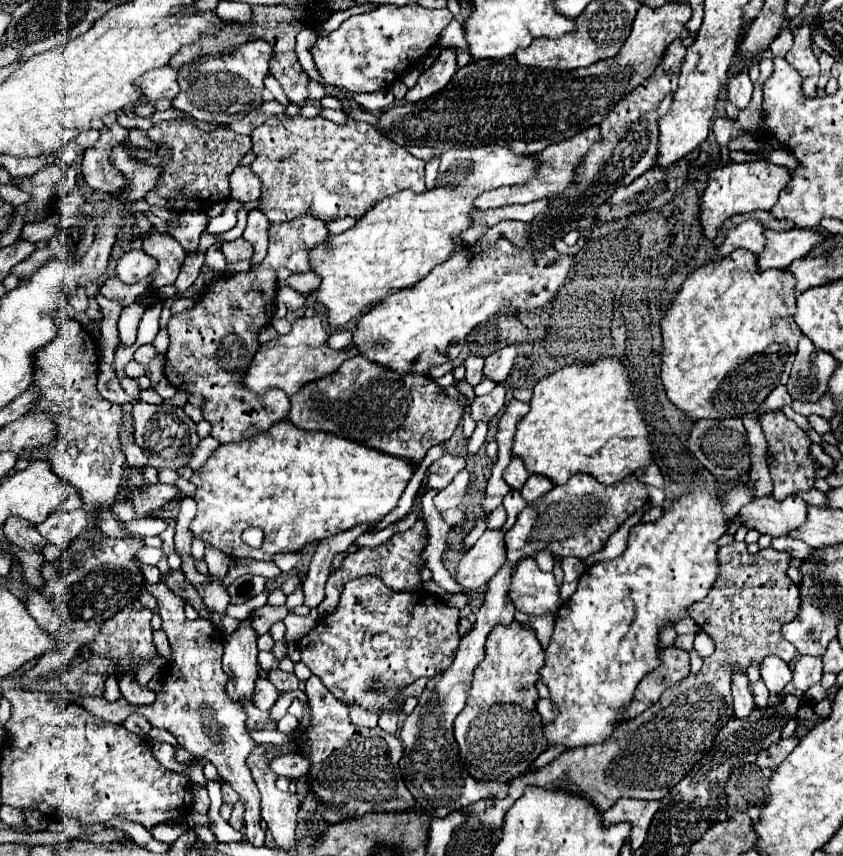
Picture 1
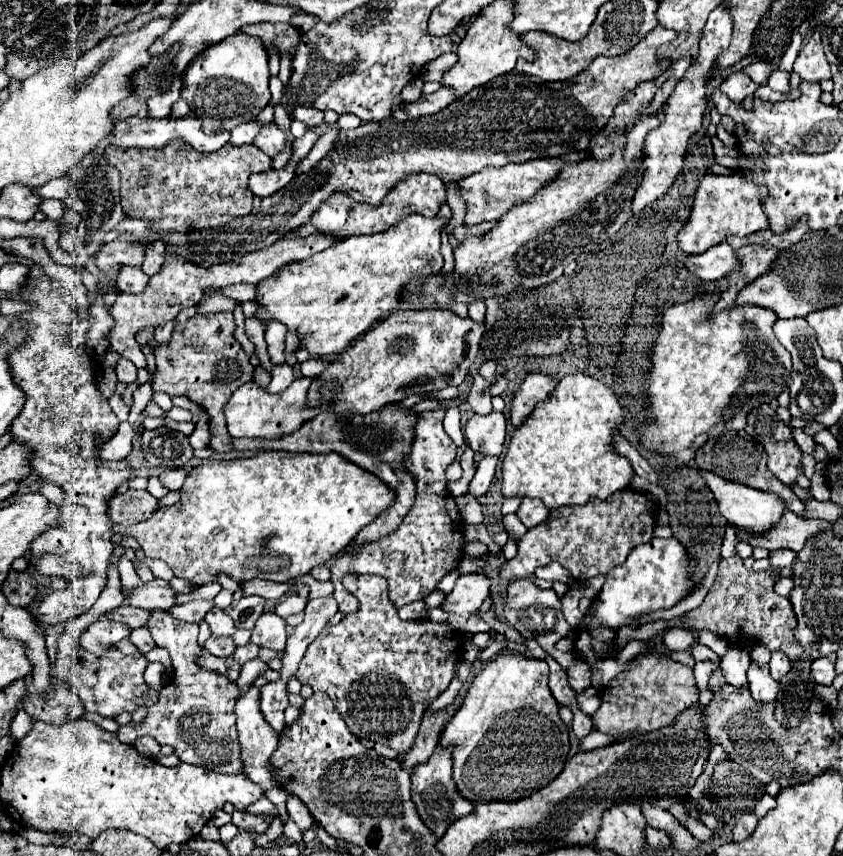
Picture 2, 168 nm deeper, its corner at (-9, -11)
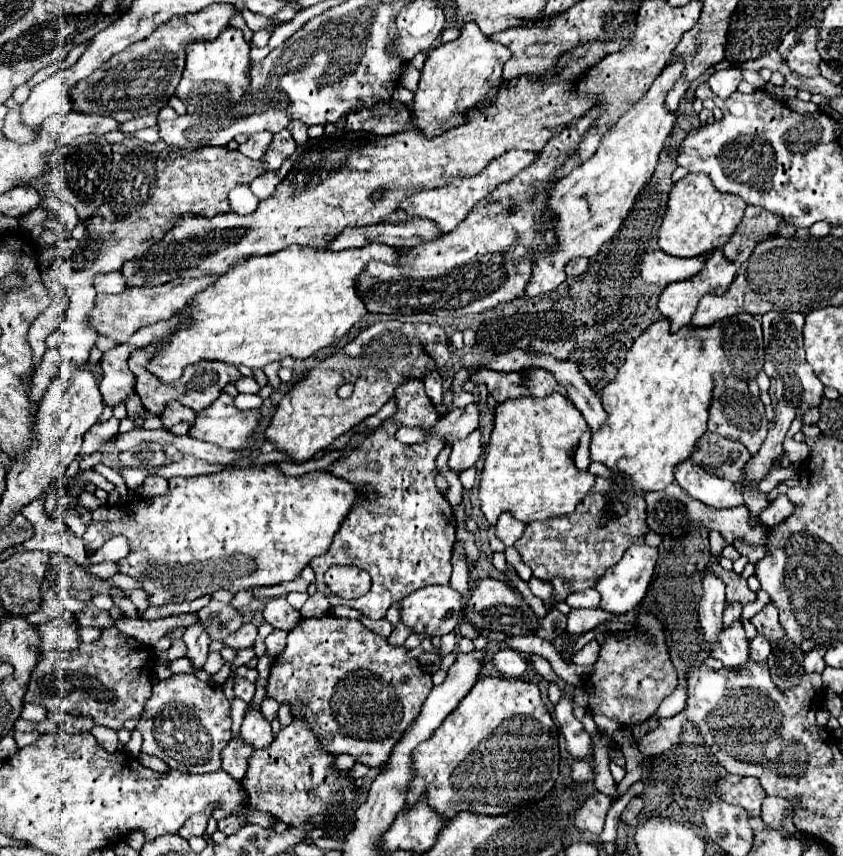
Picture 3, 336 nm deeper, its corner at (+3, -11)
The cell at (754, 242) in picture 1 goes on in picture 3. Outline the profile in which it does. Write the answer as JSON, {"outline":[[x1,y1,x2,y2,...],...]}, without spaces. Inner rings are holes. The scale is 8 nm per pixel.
{"outline":[[654,250,642,256,640,260,640,276,648,284,656,286,668,286,672,282,682,282,686,278,692,278,704,268,706,260,704,256,698,258,678,258,670,256,662,250]]}

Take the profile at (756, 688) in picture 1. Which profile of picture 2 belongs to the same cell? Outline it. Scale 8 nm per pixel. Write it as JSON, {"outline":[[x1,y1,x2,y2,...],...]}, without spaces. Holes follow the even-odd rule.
{"outline":[[752,662,750,670,748,670,748,680,750,680,752,698,756,702,760,702,760,704,776,702,778,692,780,692,780,684,776,680,772,680,768,666,756,666]]}

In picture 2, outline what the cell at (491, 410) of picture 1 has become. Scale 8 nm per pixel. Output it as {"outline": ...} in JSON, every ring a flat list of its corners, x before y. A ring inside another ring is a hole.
{"outline":[[490,412,486,416,482,414,474,414,466,426,464,426,464,436,466,436,466,442,468,446,474,450,474,452,484,452,484,454,500,454,502,448,504,448,504,440,506,440,506,416,502,412]]}

